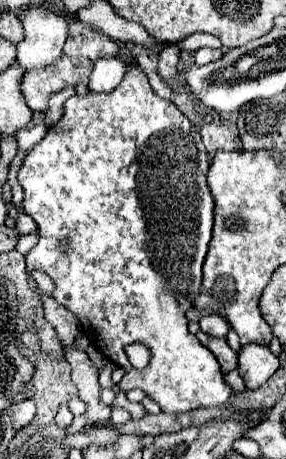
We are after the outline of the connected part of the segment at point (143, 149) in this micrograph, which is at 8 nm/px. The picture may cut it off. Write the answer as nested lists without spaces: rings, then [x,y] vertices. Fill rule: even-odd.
[[[132,64],[132,66],[128,66],[126,76],[116,90],[112,90],[108,94],[90,92],[84,98],[72,96],[64,104],[64,116],[60,118],[60,122],[56,126],[52,126],[48,130],[48,134],[26,154],[26,158],[24,158],[24,162],[18,170],[18,184],[24,190],[22,210],[28,216],[34,218],[34,222],[38,224],[38,234],[40,234],[38,244],[26,254],[28,270],[38,268],[54,280],[52,296],[56,298],[56,302],[66,306],[80,320],[82,334],[88,336],[88,340],[94,342],[94,346],[110,362],[114,362],[116,366],[122,366],[126,370],[126,376],[118,384],[120,392],[128,392],[132,388],[142,388],[146,392],[146,396],[152,398],[160,406],[160,410],[168,412],[168,414],[180,414],[180,412],[188,412],[188,410],[196,410],[196,408],[212,408],[212,406],[228,410],[228,402],[234,396],[234,392],[224,382],[224,374],[220,372],[220,364],[214,358],[214,354],[208,348],[204,348],[194,334],[188,332],[188,320],[184,316],[184,310],[180,308],[182,304],[194,304],[194,298],[200,292],[202,264],[204,264],[204,256],[208,252],[208,242],[210,242],[210,236],[212,236],[214,200],[212,200],[212,192],[206,184],[208,168],[210,168],[210,156],[208,156],[208,152],[202,144],[198,128],[176,108],[176,104],[156,96],[150,82],[148,82],[148,76],[144,74],[144,70],[138,64]],[[62,240],[68,242],[68,250],[60,250],[58,244]],[[134,342],[140,342],[146,348],[150,348],[150,362],[144,370],[132,368],[128,358],[126,358],[124,348],[134,344]]]

